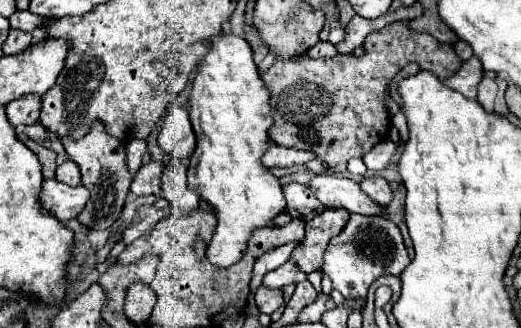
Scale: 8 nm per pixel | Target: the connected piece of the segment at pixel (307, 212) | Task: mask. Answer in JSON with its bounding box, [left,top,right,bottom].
[282,183,322,219]

